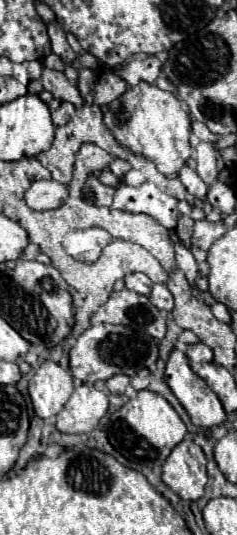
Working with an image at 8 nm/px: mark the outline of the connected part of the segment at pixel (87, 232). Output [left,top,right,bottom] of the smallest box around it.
[63,227,113,263]

